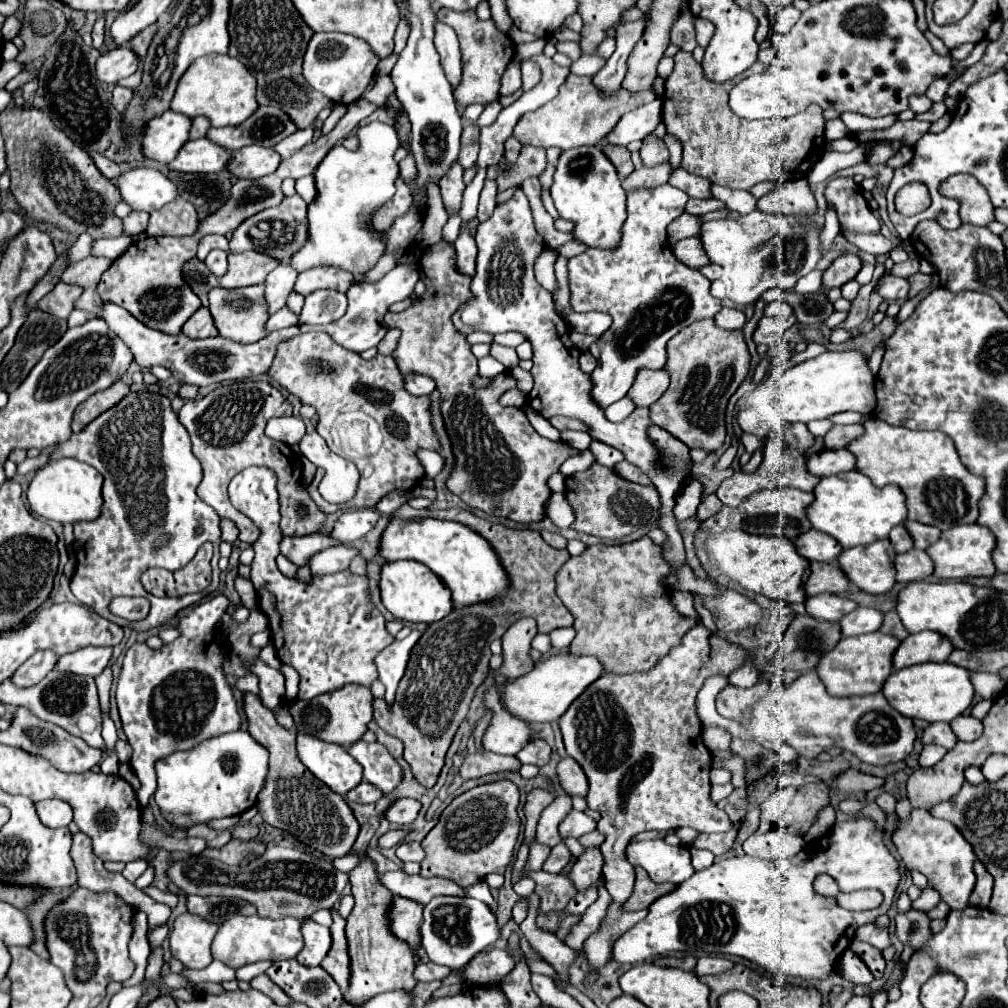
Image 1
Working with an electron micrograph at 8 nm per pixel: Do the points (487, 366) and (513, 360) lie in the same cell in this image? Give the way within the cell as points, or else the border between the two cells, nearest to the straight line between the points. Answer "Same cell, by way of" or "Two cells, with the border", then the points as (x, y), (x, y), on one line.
Two cells, with the border (490, 354), (496, 360), (501, 362), (507, 368), (508, 371)

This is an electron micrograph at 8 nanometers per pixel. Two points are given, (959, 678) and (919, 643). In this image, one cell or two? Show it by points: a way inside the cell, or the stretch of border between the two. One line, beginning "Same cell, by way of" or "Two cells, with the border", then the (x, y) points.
Two cells, with the border (893, 671), (902, 670), (903, 668), (907, 668), (907, 666), (914, 666), (915, 664), (943, 663), (947, 661)

